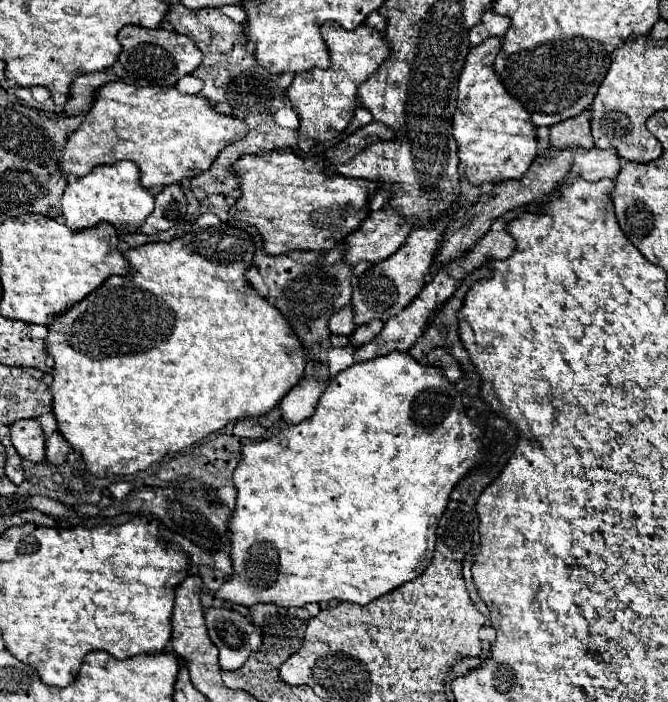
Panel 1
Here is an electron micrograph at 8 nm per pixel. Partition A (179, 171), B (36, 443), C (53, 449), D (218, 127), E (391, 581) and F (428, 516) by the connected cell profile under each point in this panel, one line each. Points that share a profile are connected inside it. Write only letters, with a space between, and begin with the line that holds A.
A D
B
C
E F

